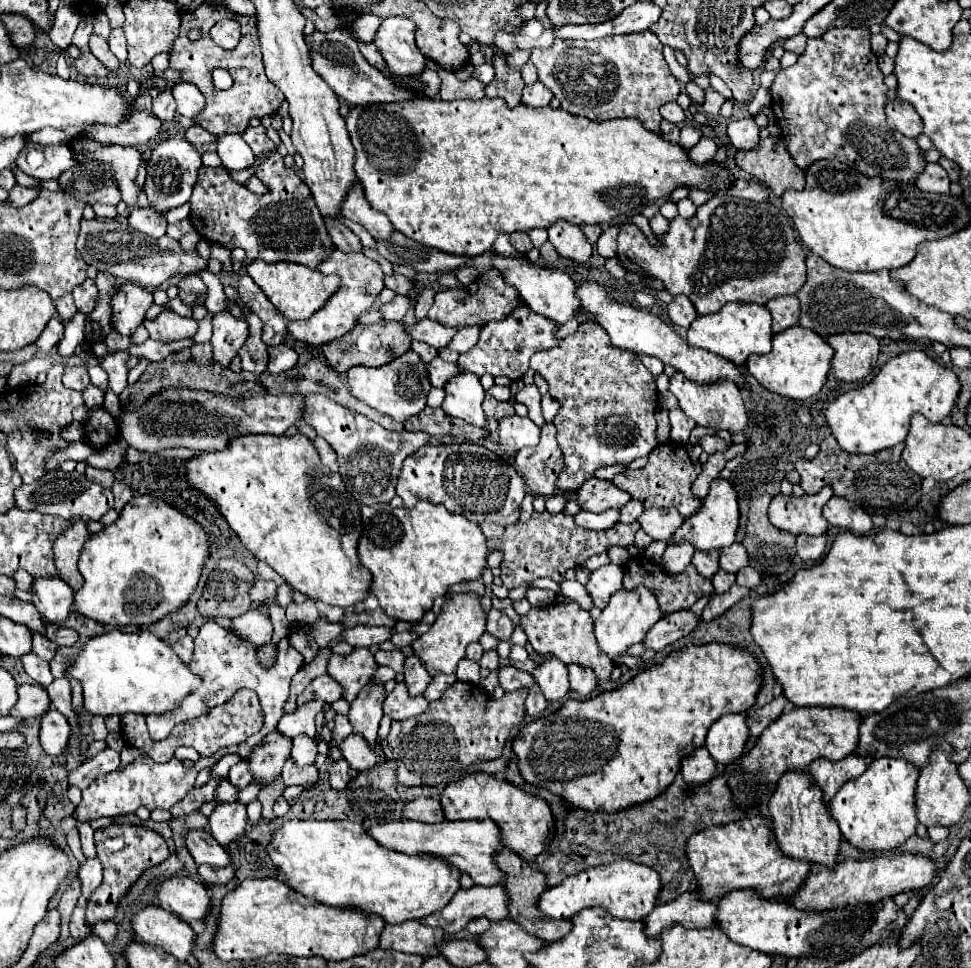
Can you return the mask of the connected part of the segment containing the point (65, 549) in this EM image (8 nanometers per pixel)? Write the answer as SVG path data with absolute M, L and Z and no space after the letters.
M74 522L70 528L66 528L58 540L54 542L54 562L56 562L56 570L60 574L60 578L72 586L74 590L78 590L82 586L82 576L76 568L78 564L78 556L80 550L84 546L84 542L90 538L88 526L86 522Z

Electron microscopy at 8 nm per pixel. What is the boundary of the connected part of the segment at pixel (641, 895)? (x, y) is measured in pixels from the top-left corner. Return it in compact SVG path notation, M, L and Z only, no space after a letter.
M618 860L604 866L586 868L574 876L566 876L560 884L542 892L542 896L538 898L538 910L550 918L570 918L570 914L578 914L584 908L602 906L610 916L642 920L656 906L658 890L658 872L654 874L652 868L630 860Z

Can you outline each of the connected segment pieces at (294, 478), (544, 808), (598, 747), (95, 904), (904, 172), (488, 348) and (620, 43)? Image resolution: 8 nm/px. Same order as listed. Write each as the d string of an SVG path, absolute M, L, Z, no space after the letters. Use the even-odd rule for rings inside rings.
M246 434L230 438L224 450L202 452L200 456L184 460L184 478L192 490L198 490L214 502L240 542L260 562L272 566L294 590L344 610L366 598L370 590L370 572L362 566L356 552L360 538L360 506L348 494L342 478L320 462L318 450L304 434Z
M470 774L458 782L448 784L442 794L442 812L446 820L474 820L474 818L490 818L500 828L500 840L506 848L516 850L516 854L524 860L534 860L540 856L548 844L548 834L552 830L552 812L550 806L514 784L506 780L496 780L488 774Z
M712 642L712 644L704 644L704 646L684 646L682 650L676 650L672 654L668 654L662 662L658 664L652 664L648 666L646 670L642 670L640 674L636 674L630 682L622 684L620 688L616 690L610 690L610 692L602 692L598 694L596 698L590 698L590 700L566 700L562 704L560 710L556 710L554 714L550 716L542 716L542 718L536 718L534 722L526 724L520 734L512 740L512 752L514 756L518 758L518 768L520 768L520 774L522 778L532 784L532 786L540 786L540 788L546 788L550 792L554 792L556 796L560 796L562 800L566 800L570 806L574 808L582 808L582 810L588 810L588 812L618 812L618 810L624 810L632 804L642 804L658 794L662 794L670 782L674 780L674 776L680 772L680 760L690 754L692 750L704 746L704 738L706 738L706 732L708 728L724 714L744 714L756 700L756 692L760 690L760 666L756 662L756 658L752 654L748 654L746 650L742 648L736 648L736 646L728 646L728 644L718 644L718 642Z
M110 824L108 828L96 830L94 842L96 842L98 860L102 862L102 868L104 868L104 880L88 898L88 906L86 906L86 922L88 924L94 924L98 920L114 920L118 898L138 880L138 876L148 866L160 864L170 856L166 840L158 832L154 832L146 826Z
M832 28L822 38L810 38L804 54L796 64L788 66L780 74L776 74L772 86L772 110L782 128L782 138L786 148L800 170L806 170L810 164L818 160L838 160L842 164L854 166L860 174L872 178L886 178L902 184L914 184L918 174L926 166L924 150L910 138L898 132L890 132L886 126L884 102L886 102L886 86L884 76L878 70L878 62L874 52L870 50L870 32L868 28ZM856 128L858 132L850 136L848 132Z
M522 304L518 310L512 310L508 318L484 324L480 330L478 344L468 352L460 354L458 366L462 366L464 372L472 372L476 376L490 374L490 376L508 376L510 380L520 380L528 370L532 354L536 354L538 350L548 350L558 346L560 340L556 338L554 330L558 330L556 322L550 322L548 318L534 314L526 304Z
M650 30L636 32L636 34L620 34L620 36L606 36L602 40L582 42L582 40L554 40L552 48L548 50L534 50L530 58L538 68L538 80L550 88L550 92L560 100L562 110L578 116L586 116L590 120L612 120L612 118L636 118L648 130L660 130L660 106L672 102L682 92L680 82L672 76L664 56L662 56L662 42Z

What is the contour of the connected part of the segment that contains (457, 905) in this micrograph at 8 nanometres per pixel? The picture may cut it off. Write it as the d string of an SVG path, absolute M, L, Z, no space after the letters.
M502 884L458 890L448 906L438 910L434 916L422 918L422 924L442 928L446 934L456 934L470 920L480 916L488 918L490 922L500 922L508 918L508 896Z

